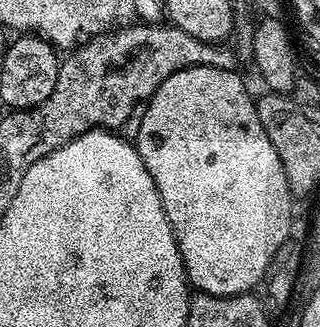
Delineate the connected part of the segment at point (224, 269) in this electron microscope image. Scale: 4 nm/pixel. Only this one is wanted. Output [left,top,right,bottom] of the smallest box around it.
[133,65,293,297]

